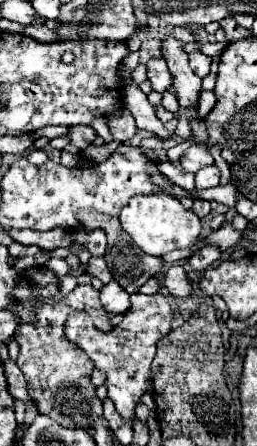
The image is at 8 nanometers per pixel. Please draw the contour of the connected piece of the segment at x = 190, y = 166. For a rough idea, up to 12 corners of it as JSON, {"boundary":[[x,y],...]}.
{"boundary":[[194,143],[180,157],[184,171],[214,165],[206,145]]}

